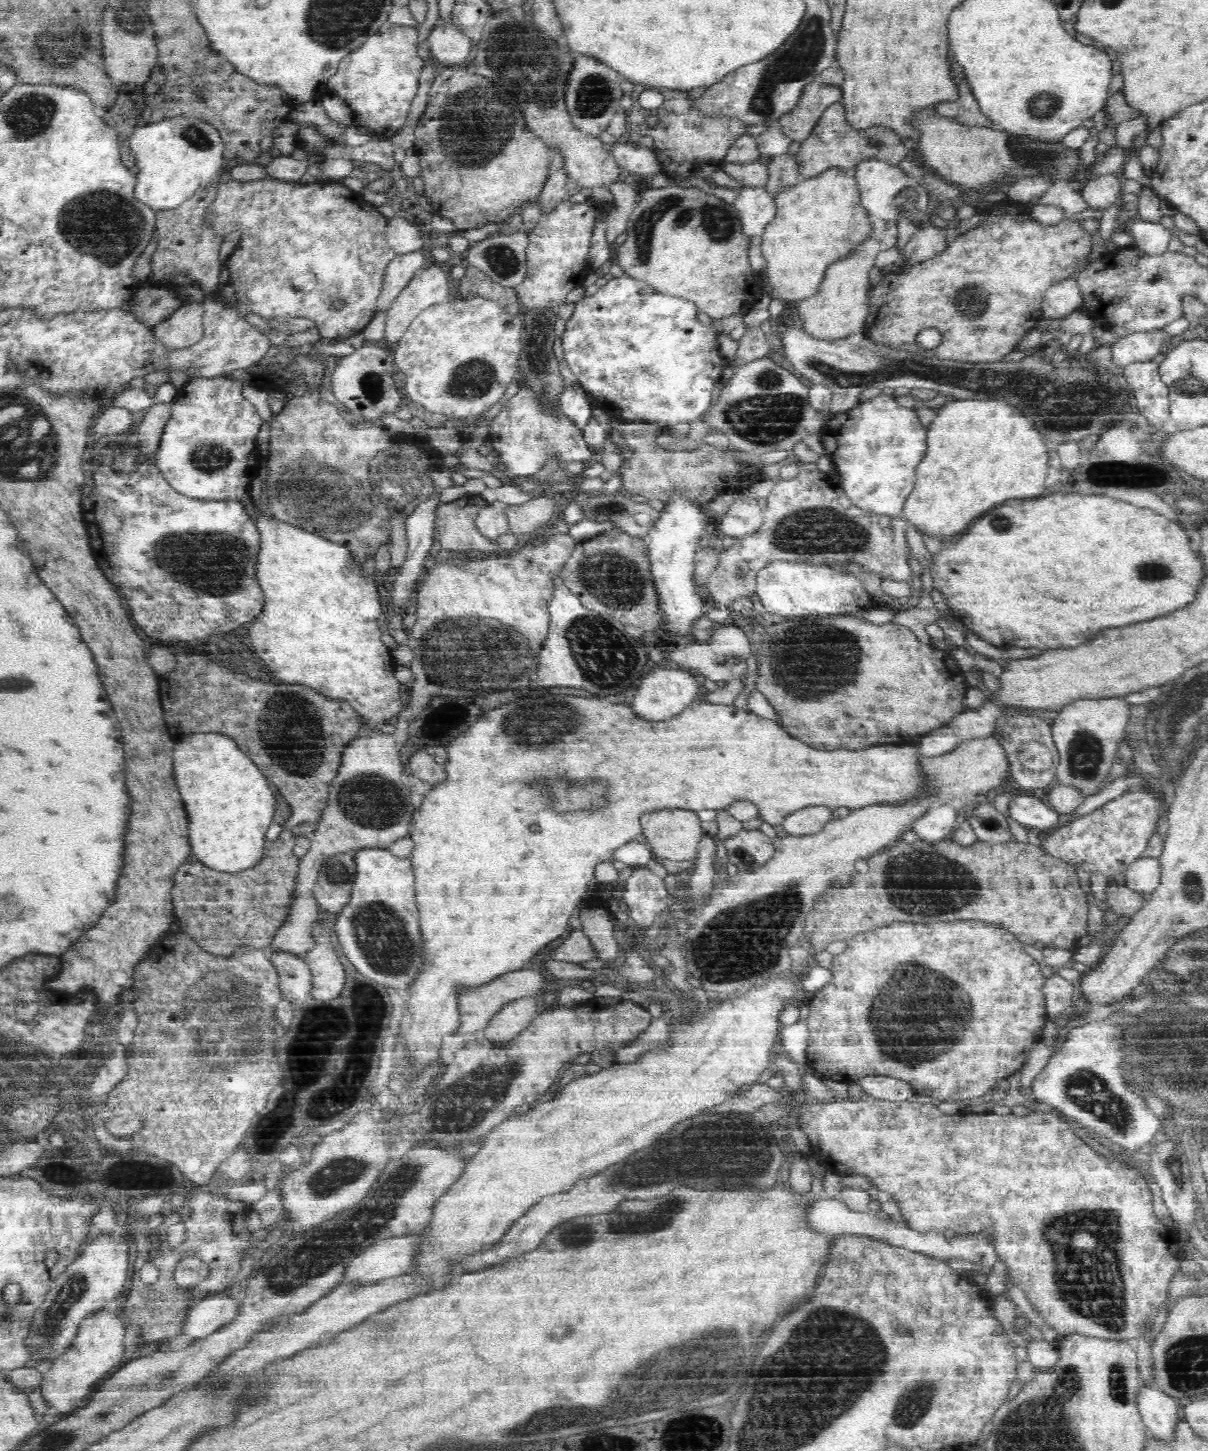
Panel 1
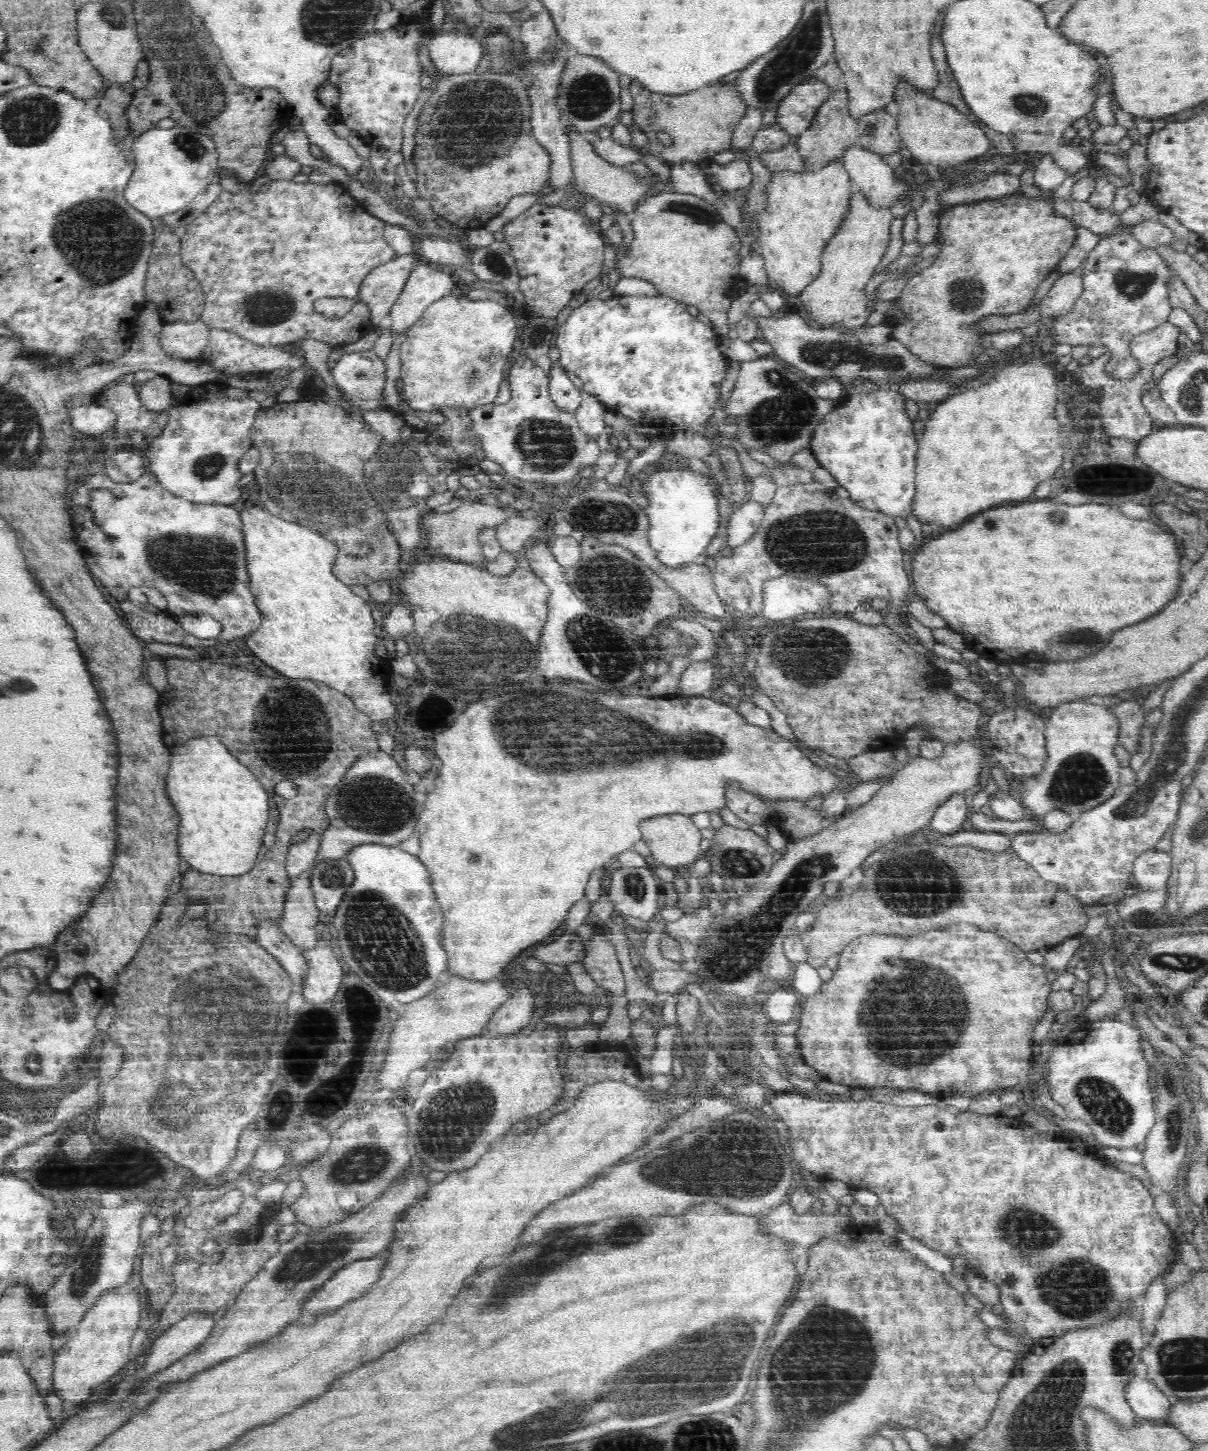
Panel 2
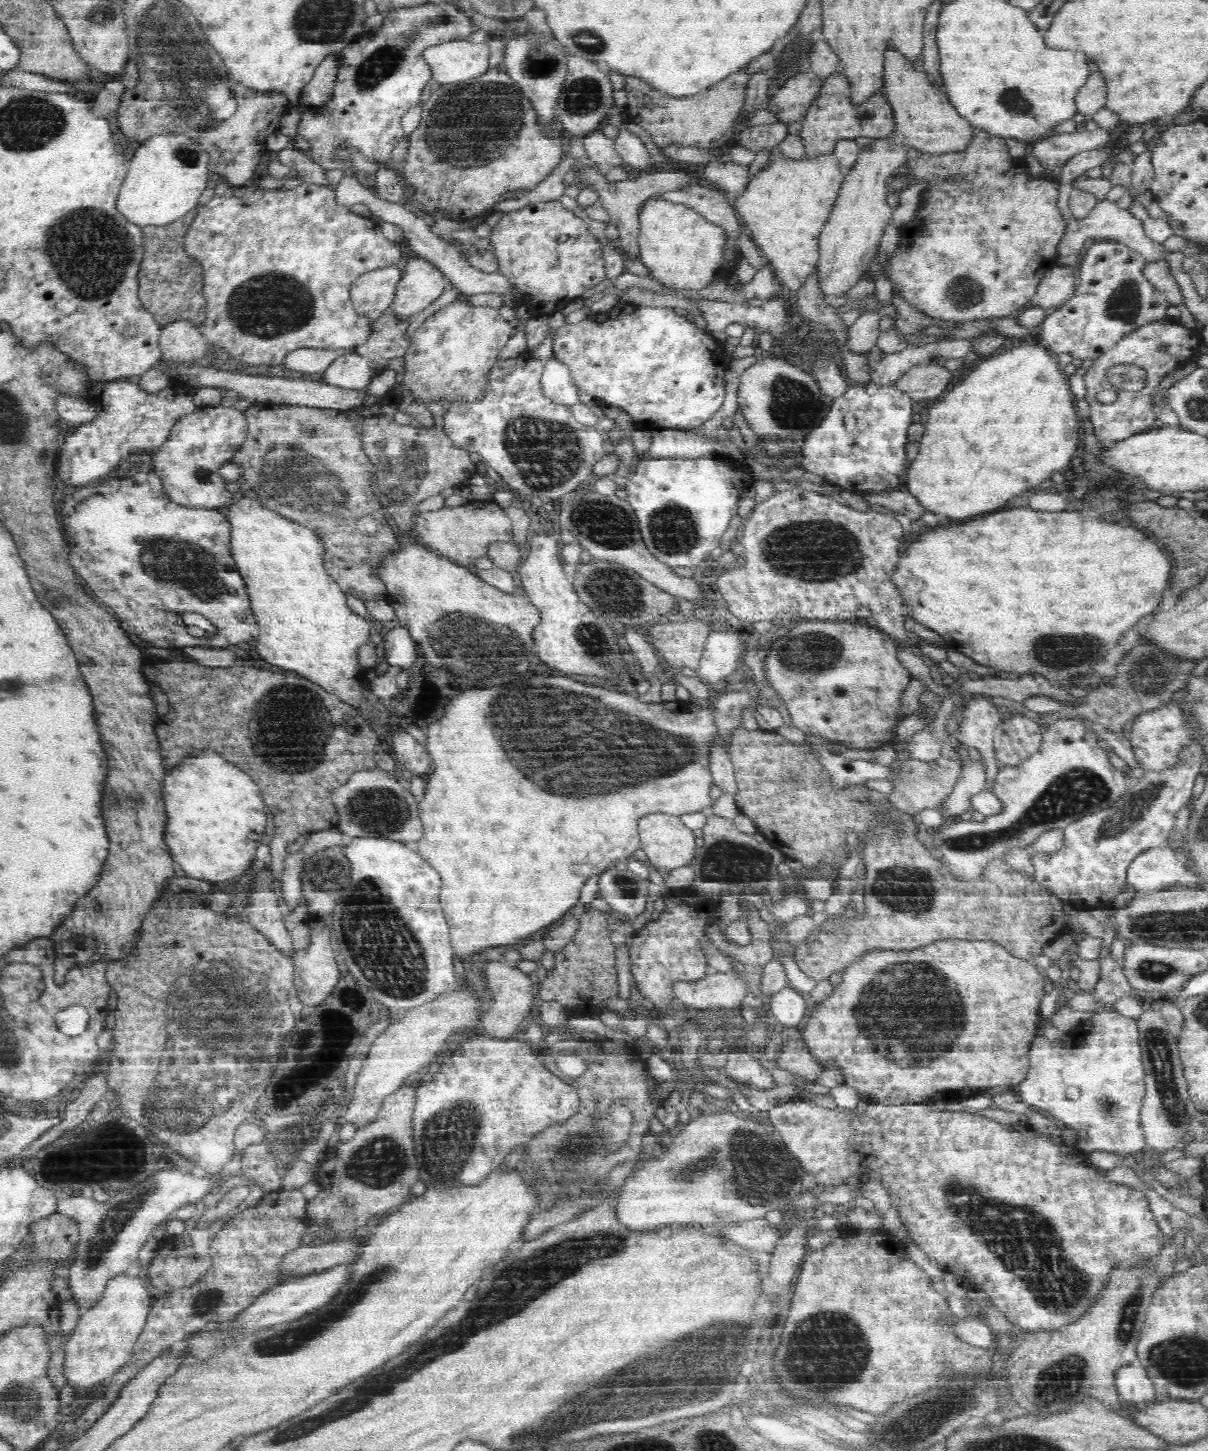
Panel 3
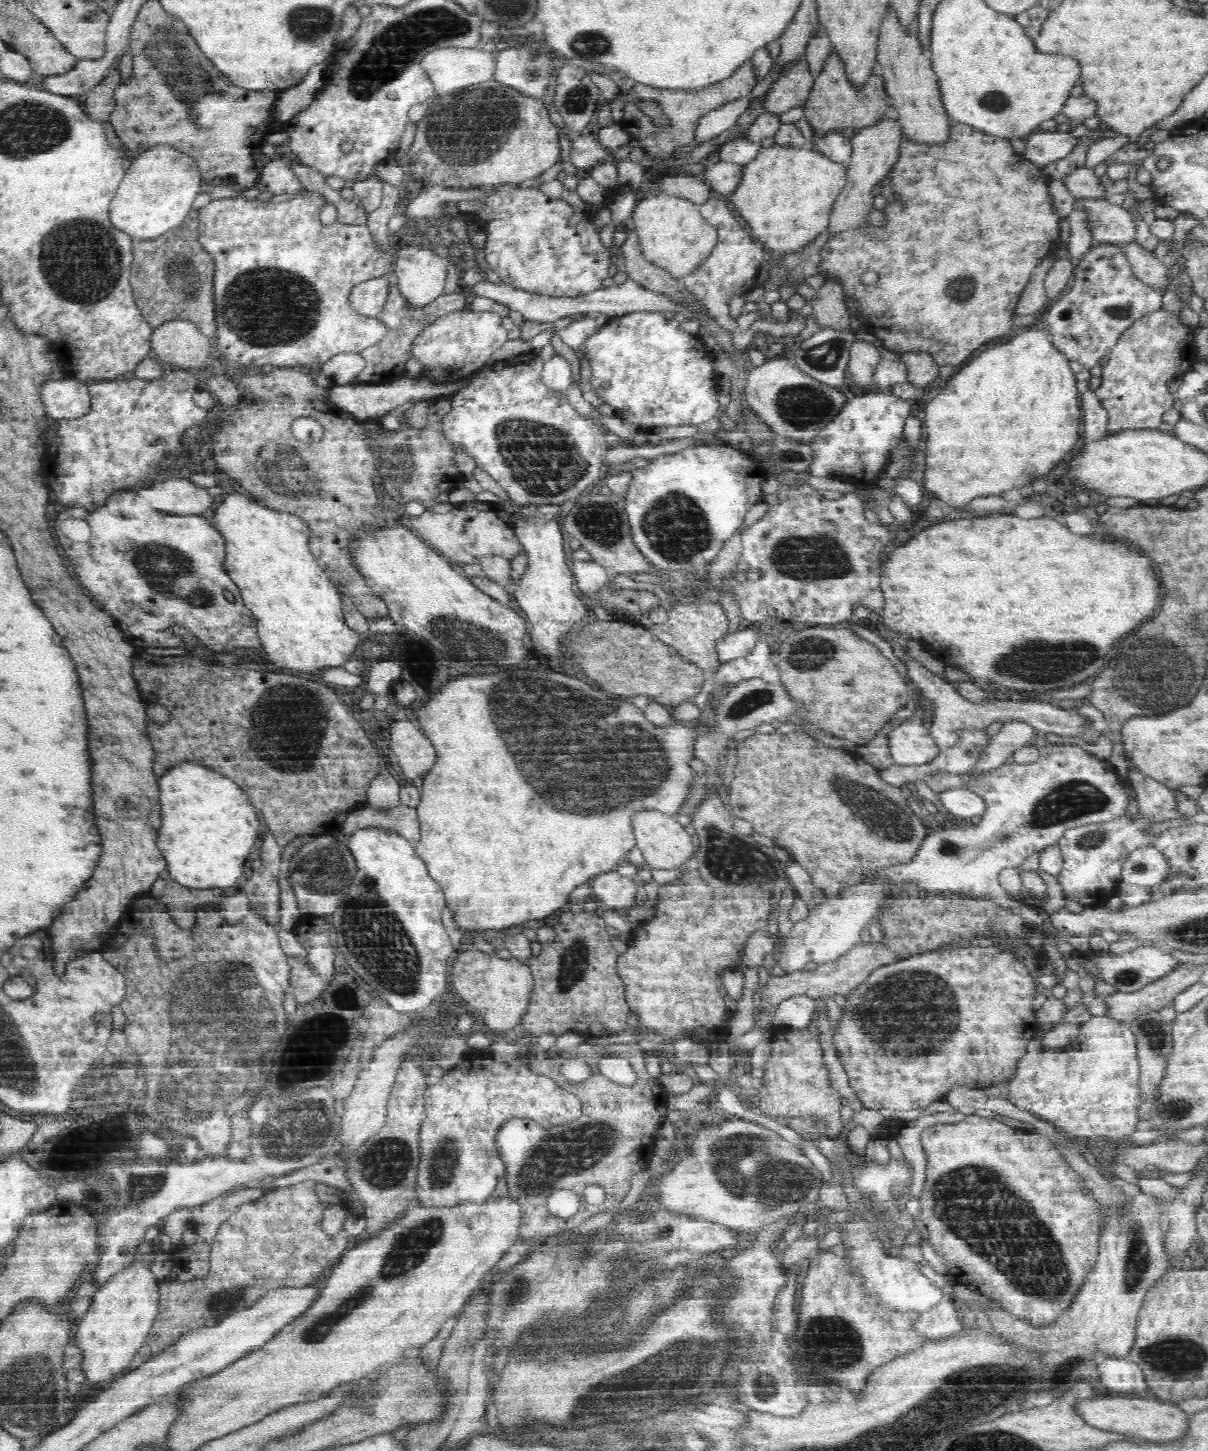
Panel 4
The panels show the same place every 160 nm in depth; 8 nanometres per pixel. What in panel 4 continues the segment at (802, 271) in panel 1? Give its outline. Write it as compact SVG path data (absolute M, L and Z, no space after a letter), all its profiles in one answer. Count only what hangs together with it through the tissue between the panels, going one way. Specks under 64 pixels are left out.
M810 146L804 149L786 147L764 147L758 156L745 165L744 178L736 191L728 196L748 224L750 235L763 248L767 257L775 263L804 252L818 236L828 228L829 217L841 189L845 186L846 163L830 160L826 155Z

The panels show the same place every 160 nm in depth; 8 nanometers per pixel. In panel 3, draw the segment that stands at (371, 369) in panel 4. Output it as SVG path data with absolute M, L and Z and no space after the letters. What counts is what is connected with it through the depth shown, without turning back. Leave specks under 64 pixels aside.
M386 312L378 322L373 322L368 338L364 344L355 347L356 352L371 361L372 368L379 372L386 360L402 358L407 351L409 339L406 339L404 334L409 323L400 323Z

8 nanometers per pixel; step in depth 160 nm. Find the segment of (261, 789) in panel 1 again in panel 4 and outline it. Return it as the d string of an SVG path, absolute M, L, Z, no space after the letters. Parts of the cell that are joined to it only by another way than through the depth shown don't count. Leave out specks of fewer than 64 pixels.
M187 762L176 765L159 777L159 801L161 802L161 822L157 836L157 847L167 860L166 875L184 886L194 888L228 888L243 881L244 864L248 854L254 848L260 830L260 812L252 794L231 777L218 769L210 770L207 766Z

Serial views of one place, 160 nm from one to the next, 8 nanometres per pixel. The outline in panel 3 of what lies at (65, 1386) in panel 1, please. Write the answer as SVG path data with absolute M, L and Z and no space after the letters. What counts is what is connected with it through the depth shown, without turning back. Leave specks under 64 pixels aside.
M127 1273L107 1282L100 1300L82 1311L76 1328L64 1339L61 1374L72 1390L88 1388L116 1374L133 1355L133 1348L151 1309L151 1296L143 1282Z

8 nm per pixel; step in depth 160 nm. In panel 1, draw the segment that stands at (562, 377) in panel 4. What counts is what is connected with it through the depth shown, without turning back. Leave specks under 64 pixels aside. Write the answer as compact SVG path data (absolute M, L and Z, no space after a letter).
M568 387L560 395L559 408L561 412L564 412L566 419L572 422L572 426L584 430L584 427L591 422L594 418L592 415L592 409L594 407L593 401L588 395L581 395L576 393L574 389Z

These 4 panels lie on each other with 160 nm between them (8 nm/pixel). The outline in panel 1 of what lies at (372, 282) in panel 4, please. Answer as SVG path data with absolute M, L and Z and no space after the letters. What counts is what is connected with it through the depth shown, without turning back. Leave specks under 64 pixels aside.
M422 249L397 255L388 265L386 283L379 296L376 310L388 309L399 292L421 270L424 262L426 262L426 256Z

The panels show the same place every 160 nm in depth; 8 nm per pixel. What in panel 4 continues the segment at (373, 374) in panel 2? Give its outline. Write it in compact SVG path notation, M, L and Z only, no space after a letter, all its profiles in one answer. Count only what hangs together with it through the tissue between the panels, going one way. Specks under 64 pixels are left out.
M340 353L324 362L322 373L334 385L350 385L366 365L366 359L360 353Z

